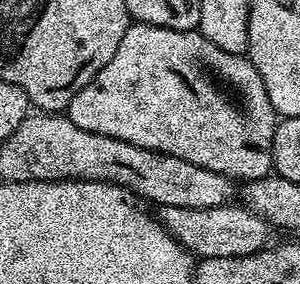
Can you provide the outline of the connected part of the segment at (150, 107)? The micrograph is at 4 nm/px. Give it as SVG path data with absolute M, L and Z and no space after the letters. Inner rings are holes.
M144 22L128 25L121 44L117 44L117 52L113 52L113 60L73 96L65 113L85 132L97 132L153 152L181 156L181 160L189 160L197 168L221 172L232 180L265 178L273 170L271 145L277 115L273 104L269 104L269 92L265 92L261 76L257 76L257 68L244 55L221 52L198 29L174 30Z

